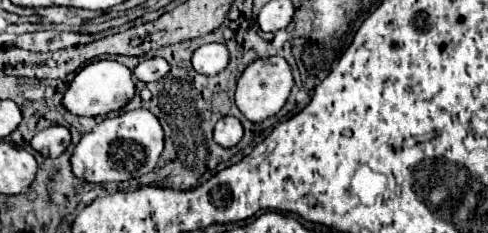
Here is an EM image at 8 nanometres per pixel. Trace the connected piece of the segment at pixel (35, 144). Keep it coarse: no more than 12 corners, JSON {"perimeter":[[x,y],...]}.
{"perimeter":[[50,126],[30,146],[46,158],[58,158],[72,136],[64,126]]}

